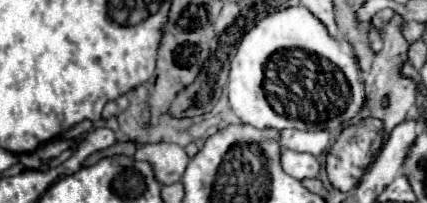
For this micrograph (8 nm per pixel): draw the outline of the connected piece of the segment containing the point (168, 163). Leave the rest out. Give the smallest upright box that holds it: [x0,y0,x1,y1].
[133,143,189,185]

